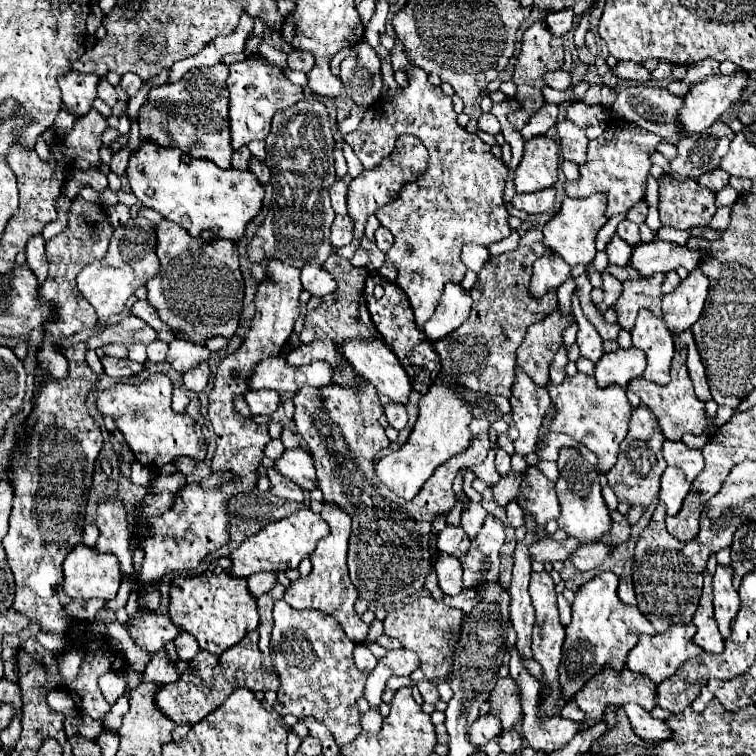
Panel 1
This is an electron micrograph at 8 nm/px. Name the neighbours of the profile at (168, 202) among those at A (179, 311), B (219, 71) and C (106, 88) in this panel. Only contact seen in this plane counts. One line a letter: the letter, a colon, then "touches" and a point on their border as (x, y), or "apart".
A: touches (197, 237)
B: touches (187, 153)
C: apart

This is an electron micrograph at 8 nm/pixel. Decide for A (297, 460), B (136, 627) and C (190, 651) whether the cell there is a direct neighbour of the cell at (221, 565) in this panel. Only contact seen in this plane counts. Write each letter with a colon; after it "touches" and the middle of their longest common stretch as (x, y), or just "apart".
A: apart
B: touches (174, 623)
C: touches (193, 637)

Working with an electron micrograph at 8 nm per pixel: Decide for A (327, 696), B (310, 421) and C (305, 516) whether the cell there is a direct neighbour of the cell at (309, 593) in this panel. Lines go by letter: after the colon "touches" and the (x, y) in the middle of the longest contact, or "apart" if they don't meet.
A: touches (323, 613)
B: touches (347, 544)
C: touches (325, 536)

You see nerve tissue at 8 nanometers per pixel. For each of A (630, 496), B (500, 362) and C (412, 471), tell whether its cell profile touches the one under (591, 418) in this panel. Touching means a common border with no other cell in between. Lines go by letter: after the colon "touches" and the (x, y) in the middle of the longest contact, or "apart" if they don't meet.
A: touches (621, 442)
B: apart
C: apart

